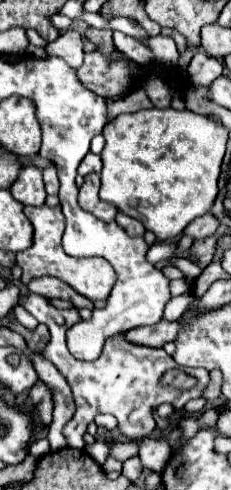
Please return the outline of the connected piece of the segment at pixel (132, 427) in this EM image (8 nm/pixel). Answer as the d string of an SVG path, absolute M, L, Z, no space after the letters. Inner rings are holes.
M29 292L27 296L19 296L19 304L27 312L31 312L31 316L35 316L39 322L47 324L47 328L51 332L51 340L49 340L43 356L47 360L51 360L59 368L59 372L67 378L67 382L69 382L69 386L73 390L77 412L73 416L73 420L63 428L63 436L65 436L69 448L84 449L86 444L83 436L85 436L87 426L97 416L97 412L115 414L115 418L119 422L119 432L125 438L129 438L129 440L141 440L145 436L149 436L149 430L155 428L155 420L153 420L151 412L159 404L163 404L163 402L179 402L179 398L199 398L201 392L209 384L209 372L207 370L183 368L189 376L197 378L197 384L193 388L189 388L189 390L183 390L183 392L173 390L173 388L163 390L159 380L161 380L161 376L167 370L179 368L177 362L173 362L173 358L163 348L147 348L147 346L129 344L123 334L109 338L105 342L105 350L101 352L101 356L97 360L93 360L93 362L75 360L69 354L67 346L65 346L65 332L71 328L71 324L79 322L77 310L75 308L59 310L45 296L33 294L33 292Z

